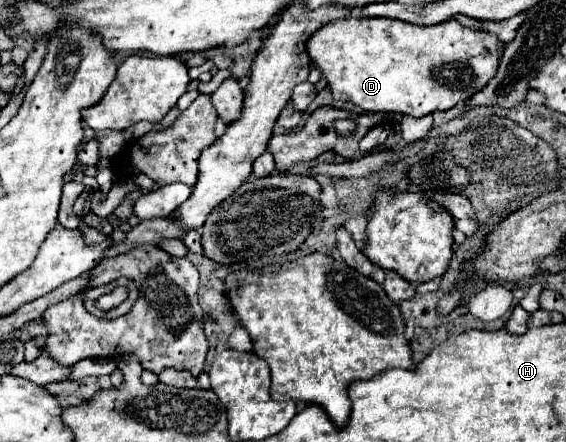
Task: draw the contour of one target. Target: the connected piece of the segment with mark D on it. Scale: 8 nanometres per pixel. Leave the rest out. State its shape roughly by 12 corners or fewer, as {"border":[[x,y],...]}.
{"border":[[344,17],[306,41],[334,99],[422,117],[480,91],[500,41]]}

